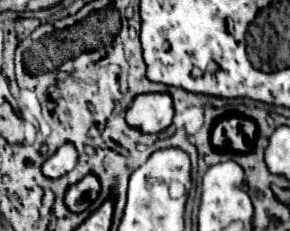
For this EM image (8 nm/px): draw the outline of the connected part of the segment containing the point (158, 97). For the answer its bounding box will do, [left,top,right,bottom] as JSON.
[127,93,173,133]

